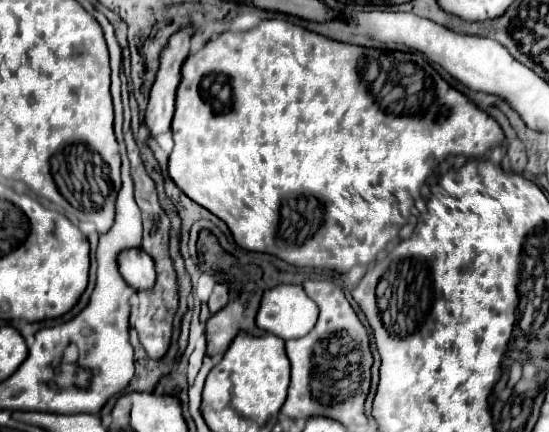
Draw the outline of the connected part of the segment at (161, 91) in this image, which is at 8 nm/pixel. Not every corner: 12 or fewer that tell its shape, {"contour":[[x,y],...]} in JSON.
{"contour":[[191,27],[175,33],[145,111],[151,135],[171,127]]}

